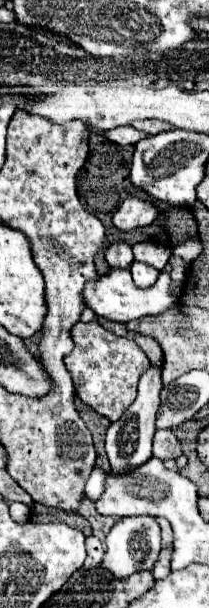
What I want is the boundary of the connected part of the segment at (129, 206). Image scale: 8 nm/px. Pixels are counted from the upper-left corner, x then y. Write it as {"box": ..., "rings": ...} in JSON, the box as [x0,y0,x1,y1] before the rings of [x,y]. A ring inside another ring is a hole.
{"box":[112,197,156,231],"rings":[[[129,197],[123,201],[122,207],[118,207],[118,211],[113,214],[112,222],[119,230],[130,231],[134,227],[148,225],[144,219],[154,219],[154,215],[156,215],[156,211],[150,203],[137,197]],[[146,213],[148,213],[148,217],[146,217]]]}

